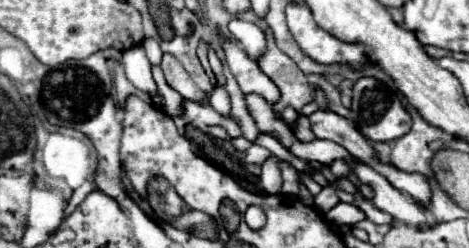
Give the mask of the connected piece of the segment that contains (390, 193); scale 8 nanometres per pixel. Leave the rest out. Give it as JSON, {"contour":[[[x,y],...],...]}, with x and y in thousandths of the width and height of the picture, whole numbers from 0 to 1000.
{"contour":[[[755,653],[751,685],[768,734],[780,734],[793,750],[793,766],[797,766],[793,823],[806,847],[827,855],[840,887],[861,895],[870,911],[896,919],[896,911],[913,903],[900,831],[887,823],[874,790],[844,766],[810,694],[802,694],[797,677],[789,677],[785,661],[772,661],[772,653]]]}

